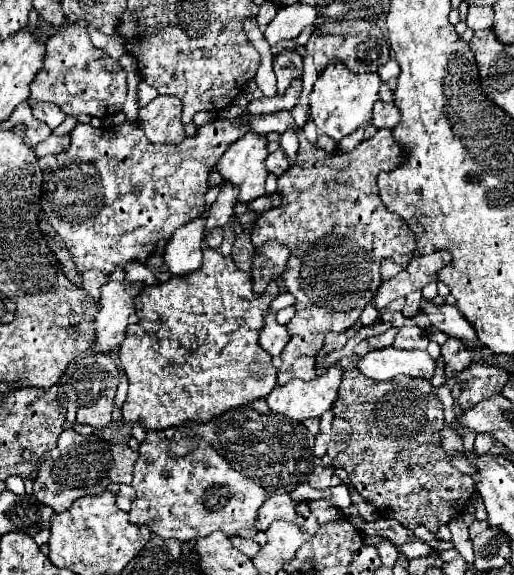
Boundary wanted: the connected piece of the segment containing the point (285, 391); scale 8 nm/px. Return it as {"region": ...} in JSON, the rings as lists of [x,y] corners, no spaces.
{"region":[[[332,366],[326,370],[326,374],[310,382],[292,380],[284,386],[276,386],[266,402],[272,412],[300,422],[306,418],[320,418],[326,410],[330,410],[332,402],[336,400],[340,378],[342,370]]]}

